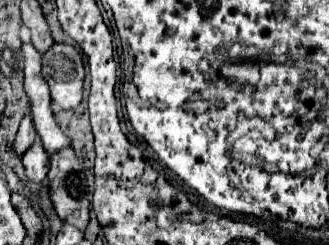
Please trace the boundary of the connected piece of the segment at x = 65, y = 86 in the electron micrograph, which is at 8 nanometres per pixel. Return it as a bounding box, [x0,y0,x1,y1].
[42,44,84,110]

